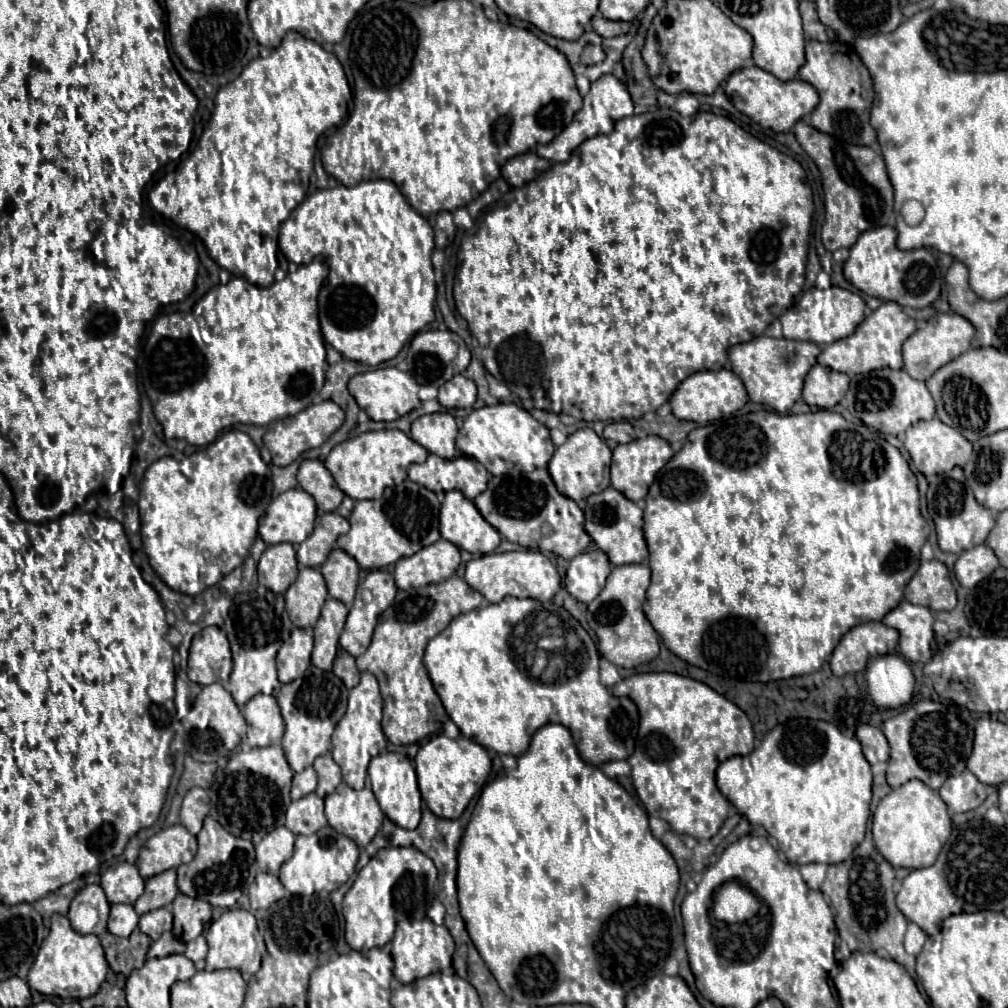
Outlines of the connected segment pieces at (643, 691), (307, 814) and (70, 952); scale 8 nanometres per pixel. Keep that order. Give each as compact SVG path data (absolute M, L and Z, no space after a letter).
M648 672L624 678L612 688L616 696L628 696L640 712L638 744L628 758L632 782L640 802L650 816L662 818L678 834L690 834L696 840L712 838L728 814L728 800L718 792L714 776L718 768L716 756L748 756L754 750L754 732L748 716L730 700L714 692L710 686L670 672Z
M314 792L300 800L294 800L286 810L286 828L290 828L290 832L294 832L296 836L314 834L324 826L326 826L324 800Z
M54 914L52 926L48 938L42 942L42 948L38 950L38 956L28 972L28 984L32 990L46 994L46 996L58 996L58 998L72 998L82 1000L90 998L100 990L102 982L106 980L108 962L98 936L94 934L78 934L70 928L70 922L66 916Z

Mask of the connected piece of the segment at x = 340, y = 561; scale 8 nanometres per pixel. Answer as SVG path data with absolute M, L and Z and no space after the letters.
M336 548L330 552L328 560L322 564L320 570L326 580L330 598L340 600L342 604L346 604L346 608L350 608L358 588L358 574L360 574L358 562L340 548Z

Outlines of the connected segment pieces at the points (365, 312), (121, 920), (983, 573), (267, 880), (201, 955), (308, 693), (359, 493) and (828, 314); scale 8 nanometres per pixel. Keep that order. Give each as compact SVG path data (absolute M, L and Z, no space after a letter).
M368 180L352 188L336 186L310 194L282 224L278 247L294 264L308 264L316 256L328 262L328 282L334 296L318 296L322 336L348 360L368 366L386 362L394 358L416 332L434 320L436 284L430 262L435 248L434 232L428 220L410 208L398 186L390 180Z
M114 904L110 910L108 932L114 936L130 936L138 926L138 914L132 904Z
M980 544L958 556L954 574L956 574L956 580L960 582L960 586L974 588L980 580L990 576L998 566L1000 564L998 564L998 558L994 556L992 548L988 548L986 544Z
M260 872L248 888L248 898L250 898L252 910L268 908L270 904L284 898L284 886L280 884L278 876L270 872Z
M198 936L196 940L190 940L186 944L186 956L194 962L194 964L202 964L204 958L206 958L206 952L208 952L208 946L206 946L206 940L204 936Z
M310 666L304 678L284 684L280 688L278 704L284 716L284 724L286 724L282 748L294 772L302 772L304 768L312 766L312 762L318 756L328 754L332 750L330 736L332 736L336 722L346 712L346 700L348 700L348 688L342 684L342 680L338 680L332 672L324 672L316 666Z
M376 430L364 432L352 440L344 440L332 448L324 460L328 472L334 476L338 488L352 500L374 500L380 498L384 488L400 484L406 478L410 464L422 464L428 458L428 450L414 442L400 430Z
M832 286L828 290L810 288L800 296L800 300L794 306L790 306L780 316L782 332L784 332L784 338L790 338L790 340L810 340L816 344L820 342L832 344L840 338L850 336L850 332L854 332L854 328L864 320L864 310L866 310L864 300L850 290L838 288L838 286Z

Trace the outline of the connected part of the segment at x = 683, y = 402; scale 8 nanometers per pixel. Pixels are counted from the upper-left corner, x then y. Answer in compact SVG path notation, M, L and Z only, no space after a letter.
M702 370L688 376L670 398L672 414L680 420L692 420L696 424L708 424L720 418L730 416L732 412L740 410L748 402L746 388L742 380L732 370Z

